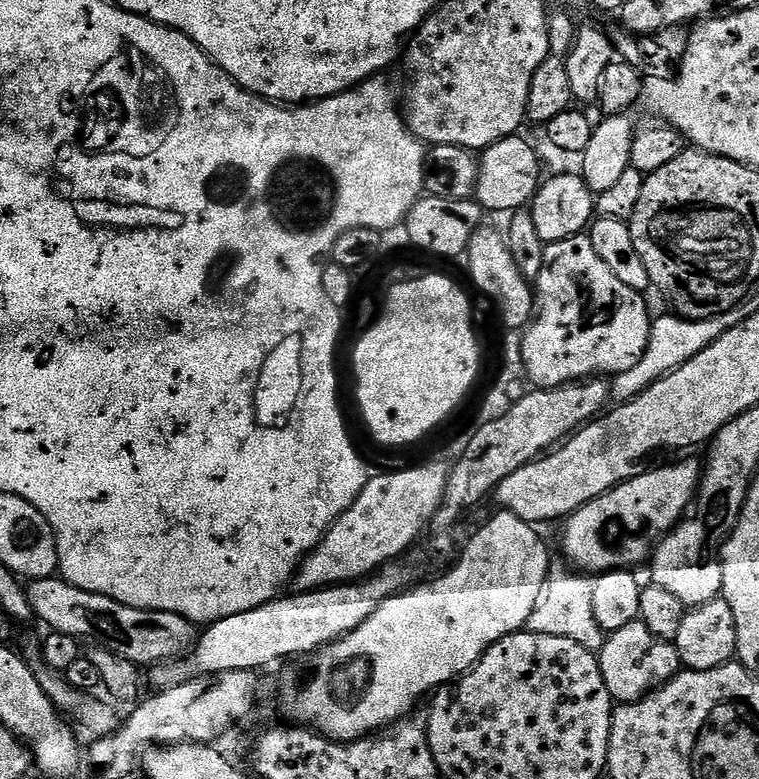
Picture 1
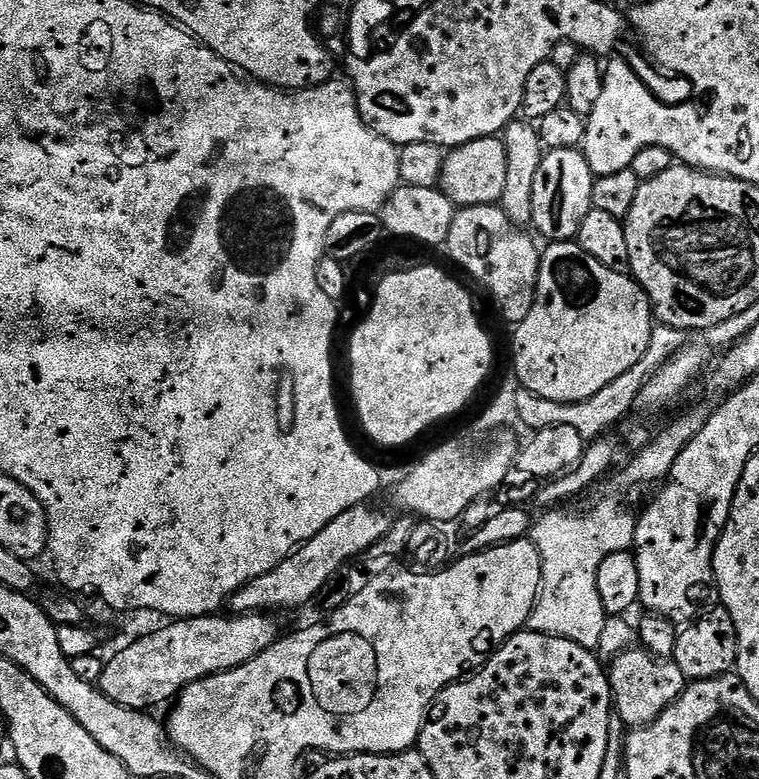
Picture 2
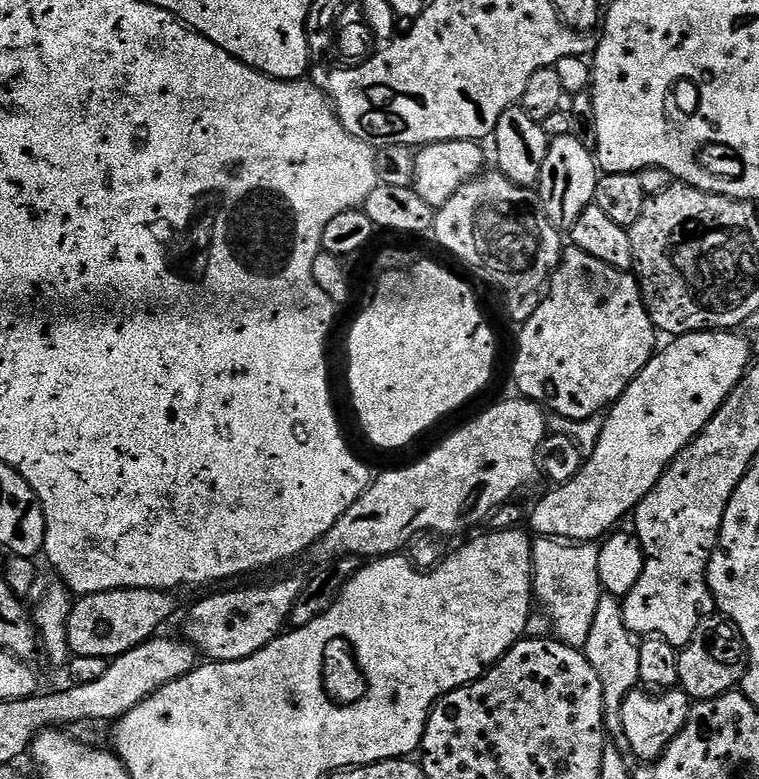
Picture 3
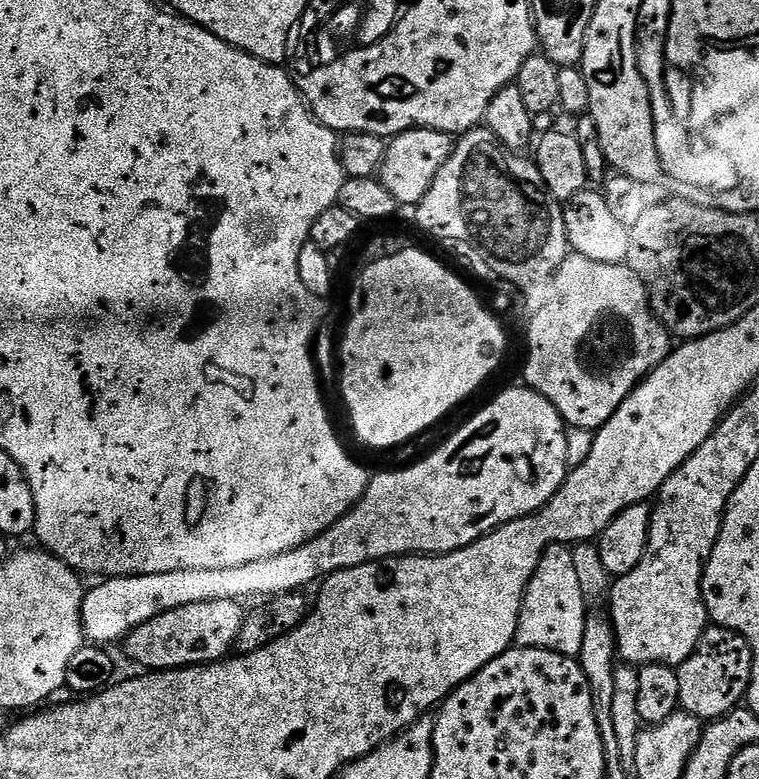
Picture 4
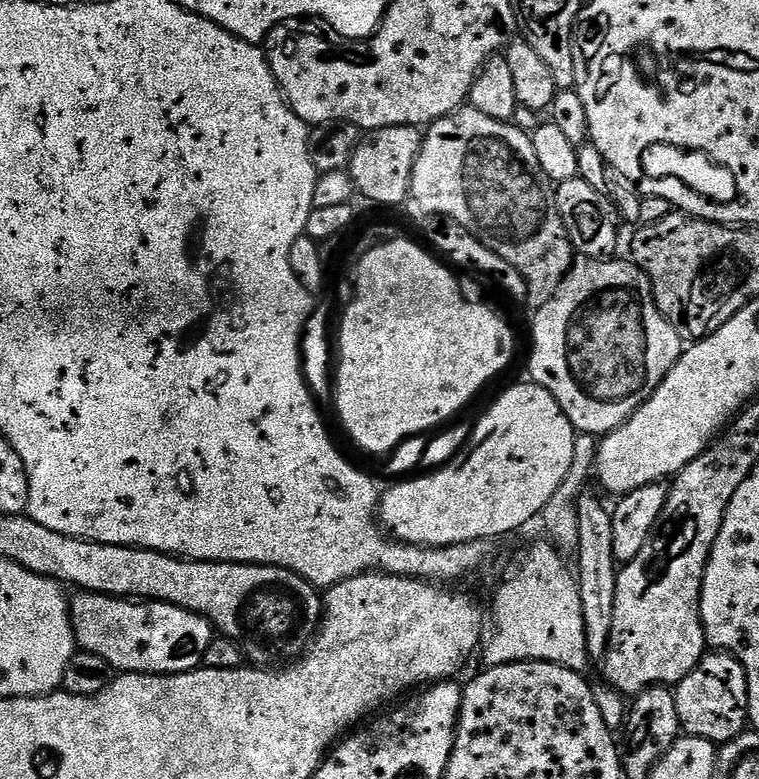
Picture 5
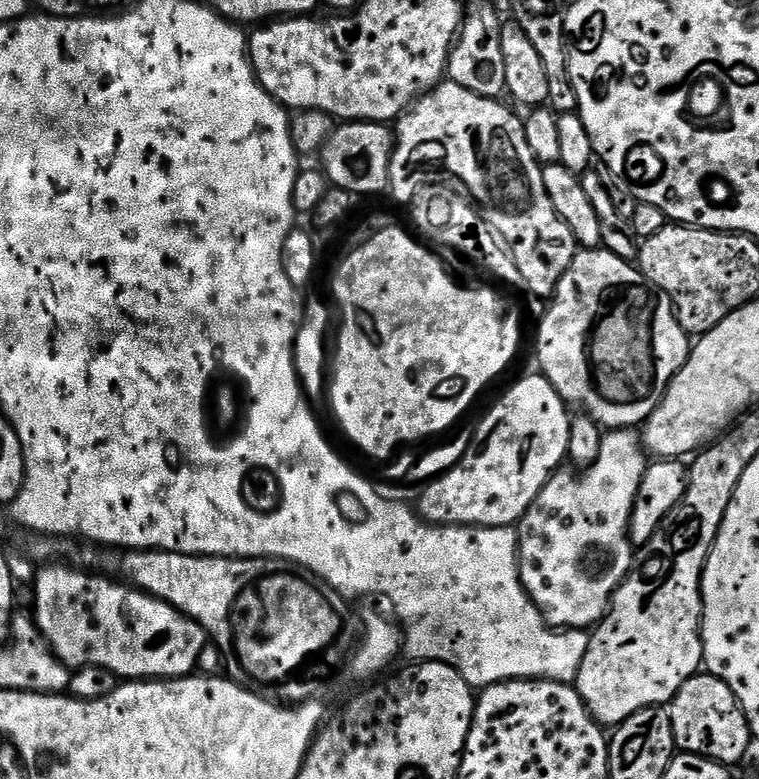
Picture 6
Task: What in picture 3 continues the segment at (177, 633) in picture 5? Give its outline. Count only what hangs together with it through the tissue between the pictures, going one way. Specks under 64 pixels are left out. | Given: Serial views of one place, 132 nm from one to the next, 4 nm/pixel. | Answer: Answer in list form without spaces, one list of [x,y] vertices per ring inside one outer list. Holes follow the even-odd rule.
[[[288,576],[277,584],[264,584],[261,588],[232,588],[229,592],[216,592],[189,610],[184,620],[183,639],[193,644],[201,657],[212,662],[250,658],[285,631],[303,589],[301,577]]]

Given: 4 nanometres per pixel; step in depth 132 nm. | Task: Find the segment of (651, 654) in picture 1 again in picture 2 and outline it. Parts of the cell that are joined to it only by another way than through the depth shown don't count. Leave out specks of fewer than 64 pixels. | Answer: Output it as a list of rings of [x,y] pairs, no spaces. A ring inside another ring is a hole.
[[[639,646],[612,658],[607,674],[614,697],[614,712],[628,730],[650,726],[683,694],[686,687],[682,670],[678,670],[675,660],[660,660]]]

